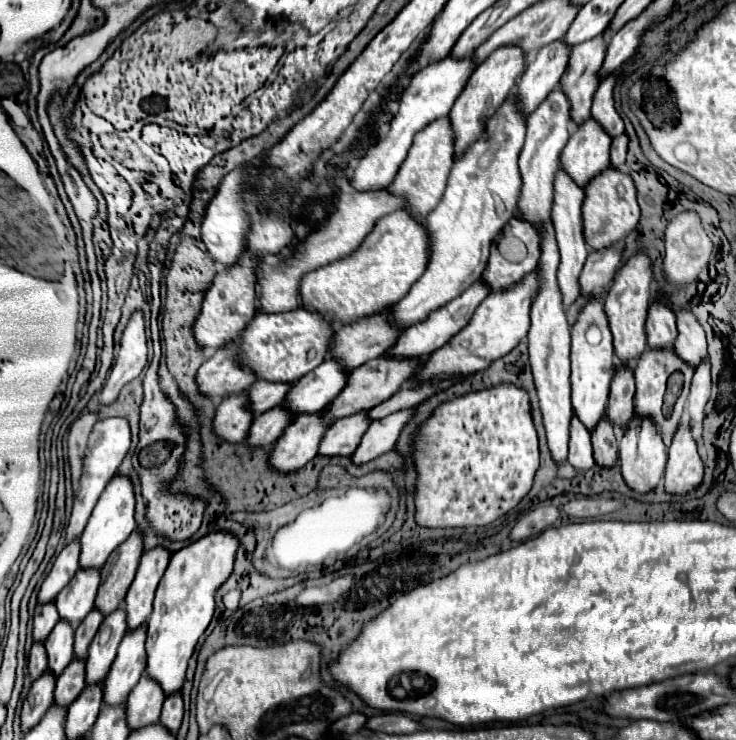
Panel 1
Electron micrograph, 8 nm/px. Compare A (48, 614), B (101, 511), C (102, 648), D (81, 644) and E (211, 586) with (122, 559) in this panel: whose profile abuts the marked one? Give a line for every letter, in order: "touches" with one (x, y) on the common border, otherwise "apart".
A: apart
B: touches (117, 548)
C: touches (113, 612)
D: touches (98, 611)
E: apart

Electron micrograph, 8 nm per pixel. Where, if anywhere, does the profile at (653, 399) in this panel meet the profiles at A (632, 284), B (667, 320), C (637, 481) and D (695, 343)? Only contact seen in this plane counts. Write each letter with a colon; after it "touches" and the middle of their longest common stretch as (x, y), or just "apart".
A: touches (639, 358)
B: touches (660, 348)
C: touches (657, 427)
D: touches (682, 360)

